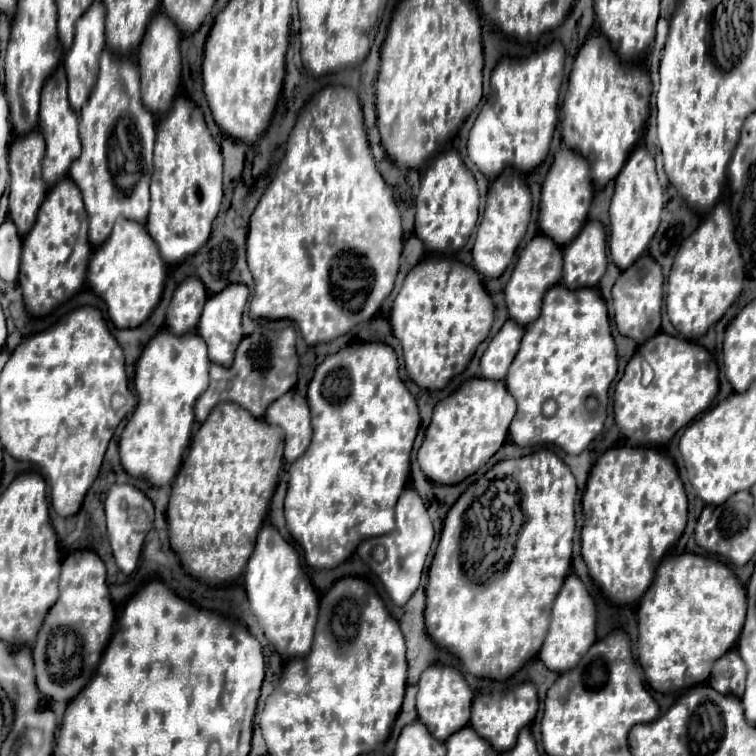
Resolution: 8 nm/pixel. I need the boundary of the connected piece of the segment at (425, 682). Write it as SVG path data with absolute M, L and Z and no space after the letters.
M431 666L423 672L419 680L417 692L417 714L419 722L427 726L427 730L439 740L445 742L457 730L469 726L469 712L473 702L473 690L467 686L463 674L451 666Z

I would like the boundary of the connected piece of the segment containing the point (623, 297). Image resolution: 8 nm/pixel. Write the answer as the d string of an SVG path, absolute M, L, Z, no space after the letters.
M643 256L635 268L629 268L619 276L613 286L613 310L615 310L615 324L617 330L635 340L637 344L647 342L659 332L661 326L661 304L663 304L663 274L659 264L651 260L651 256Z

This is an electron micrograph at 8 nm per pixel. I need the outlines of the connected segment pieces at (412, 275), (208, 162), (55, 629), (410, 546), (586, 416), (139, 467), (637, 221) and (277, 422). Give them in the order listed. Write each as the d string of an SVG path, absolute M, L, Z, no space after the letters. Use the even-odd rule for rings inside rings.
M444 257L421 260L421 264L407 274L407 280L403 282L403 288L399 290L391 308L391 328L403 348L403 360L409 378L423 390L443 390L453 376L467 368L477 346L489 336L493 312L495 306L471 266Z
M177 98L171 112L157 124L155 172L151 176L151 210L147 232L161 244L165 264L179 264L199 252L211 236L211 224L223 198L223 156L207 130L203 112L187 98Z
M91 550L71 552L61 566L59 600L49 610L33 646L37 688L51 700L71 700L91 680L111 638L115 608L105 584L105 564Z
M405 488L399 502L397 502L397 528L391 534L377 536L363 540L359 544L359 558L379 576L383 582L389 598L393 600L395 606L407 604L407 600L413 596L413 592L419 588L421 572L425 566L425 558L431 550L435 532L433 532L433 522L429 518L427 506L421 500L421 496L413 488Z
M563 286L551 288L543 298L543 312L539 320L525 328L523 342L519 354L515 356L509 374L507 374L507 390L517 402L517 414L509 428L509 440L521 448L537 446L537 444L553 444L559 446L567 454L581 454L595 436L601 434L603 422L607 416L609 402L609 386L617 374L617 352L611 336L611 326L607 318L607 306L595 288L567 290ZM547 398L557 402L557 412L551 418L541 414L541 406Z
M163 328L147 344L135 366L137 406L119 440L121 466L129 476L145 478L157 488L173 482L191 444L195 402L209 388L209 364L207 346L197 332L175 336Z
M637 148L615 180L615 194L609 208L609 252L621 272L635 264L635 260L649 250L649 242L659 228L664 206L663 190L655 172L655 160L645 148Z
M289 390L265 412L265 422L285 432L285 462L295 462L311 442L311 418L307 400Z

